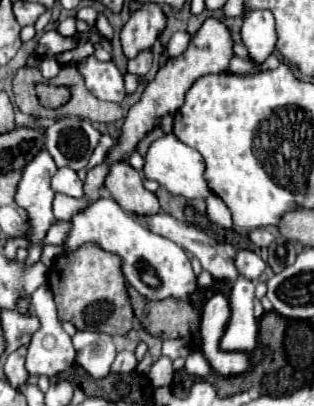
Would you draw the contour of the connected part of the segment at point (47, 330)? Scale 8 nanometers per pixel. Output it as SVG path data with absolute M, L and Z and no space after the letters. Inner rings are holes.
M42 285L34 291L34 297L32 297L32 307L30 307L38 319L40 319L40 329L34 333L30 345L28 345L28 355L26 355L26 369L30 375L34 377L40 377L40 375L46 375L46 377L54 377L62 371L68 371L74 363L74 357L76 357L76 351L74 351L74 345L72 345L72 337L62 329L62 323L56 315L56 305L54 305L54 299L52 299L52 293L48 289L48 285Z

